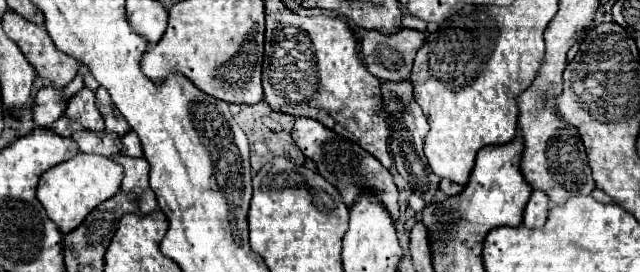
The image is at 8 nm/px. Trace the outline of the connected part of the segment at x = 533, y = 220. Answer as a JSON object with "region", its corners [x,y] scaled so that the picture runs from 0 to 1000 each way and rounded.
{"region":[[[834,699],[822,750],[822,772],[819,772],[819,831],[822,838],[847,838],[856,801],[856,772],[859,772],[856,721],[844,699]]]}

